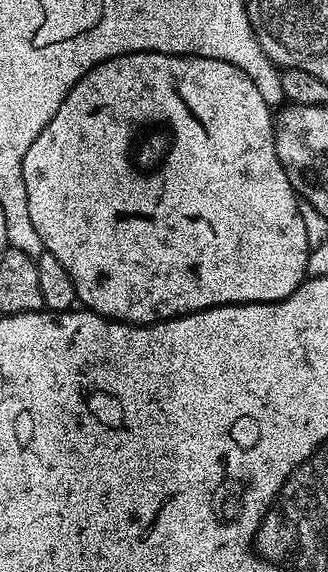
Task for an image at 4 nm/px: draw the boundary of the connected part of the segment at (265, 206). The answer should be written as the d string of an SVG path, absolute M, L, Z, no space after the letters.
M132 52L105 60L99 66L92 68L70 90L63 106L59 106L59 110L55 110L55 118L51 118L51 122L47 122L47 126L41 131L39 138L35 138L35 142L31 142L31 146L23 158L23 182L27 186L27 210L31 214L31 222L39 233L45 251L55 254L55 258L59 258L63 270L67 270L67 274L71 274L71 282L75 282L78 301L88 311L97 312L100 316L108 316L110 320L123 320L126 324L158 324L161 320L186 316L192 312L202 312L208 308L218 308L224 304L274 303L287 298L307 279L307 262L309 261L311 247L307 242L307 230L303 227L303 214L299 214L297 191L293 189L287 178L287 170L283 166L283 162L279 162L279 154L273 137L274 131L275 116L271 111L271 105L263 102L263 94L259 94L255 82L251 82L251 78L247 78L247 74L243 74L243 70L239 70L227 62L219 62L215 58L203 58L202 56L168 56L158 52Z

